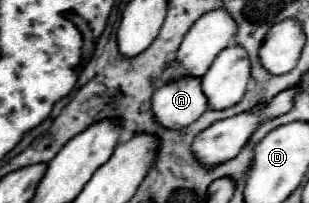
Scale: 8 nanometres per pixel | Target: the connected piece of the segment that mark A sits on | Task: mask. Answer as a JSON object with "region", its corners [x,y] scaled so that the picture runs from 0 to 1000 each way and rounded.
{"region":[[[595,374],[550,394],[492,473],[492,542],[537,631],[589,631],[621,611],[673,542],[673,483],[654,453],[647,374]]]}

